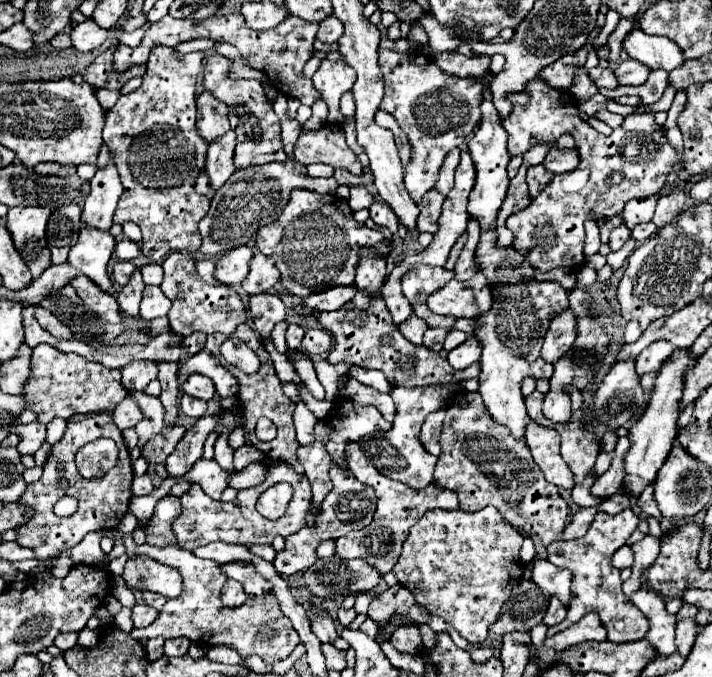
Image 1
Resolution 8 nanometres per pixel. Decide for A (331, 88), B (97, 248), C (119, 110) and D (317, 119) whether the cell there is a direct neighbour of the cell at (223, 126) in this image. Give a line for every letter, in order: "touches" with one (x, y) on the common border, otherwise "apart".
A: apart
B: apart
C: touches (197, 124)
D: apart

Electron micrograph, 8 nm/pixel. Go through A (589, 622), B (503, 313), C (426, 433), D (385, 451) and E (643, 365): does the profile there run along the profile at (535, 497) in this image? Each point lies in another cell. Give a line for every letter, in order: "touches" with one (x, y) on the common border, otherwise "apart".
A: apart
B: touches (495, 420)
C: touches (440, 432)
D: touches (433, 470)
E: apart

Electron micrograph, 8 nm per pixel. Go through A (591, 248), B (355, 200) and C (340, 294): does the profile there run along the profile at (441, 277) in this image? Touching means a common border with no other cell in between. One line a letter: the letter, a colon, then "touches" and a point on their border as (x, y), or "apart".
A: apart
B: apart
C: apart

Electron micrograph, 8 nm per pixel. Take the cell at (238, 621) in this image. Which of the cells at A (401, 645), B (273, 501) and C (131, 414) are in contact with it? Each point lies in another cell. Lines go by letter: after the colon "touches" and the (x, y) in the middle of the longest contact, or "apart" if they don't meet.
A: apart
B: apart
C: apart

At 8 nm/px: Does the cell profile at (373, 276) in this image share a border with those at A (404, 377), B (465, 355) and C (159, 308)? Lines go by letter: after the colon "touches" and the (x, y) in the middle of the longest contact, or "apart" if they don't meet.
A: touches (368, 292)
B: apart
C: apart

